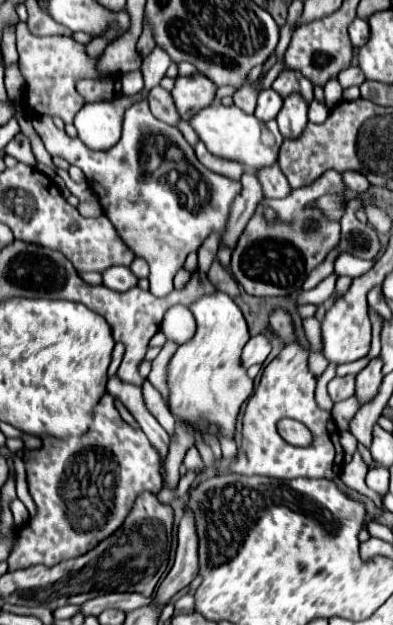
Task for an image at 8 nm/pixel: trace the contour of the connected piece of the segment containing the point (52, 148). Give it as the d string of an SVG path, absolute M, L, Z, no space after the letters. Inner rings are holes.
M147 101L135 103L125 111L121 141L107 151L87 149L79 138L71 138L65 130L58 129L49 116L33 118L32 125L53 157L61 155L85 173L89 187L99 197L105 215L121 239L137 257L149 263L149 291L155 297L167 297L173 291L173 277L191 251L197 251L211 233L219 237L225 233L233 199L241 193L241 183L205 169L183 135L151 115ZM159 135L163 139L169 137L167 141L175 143L199 173L147 173L141 163L141 147Z

